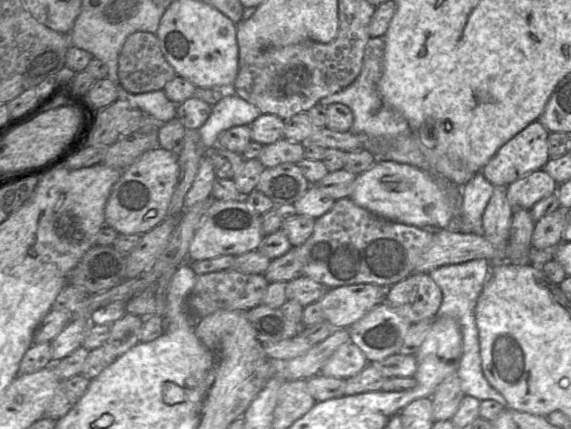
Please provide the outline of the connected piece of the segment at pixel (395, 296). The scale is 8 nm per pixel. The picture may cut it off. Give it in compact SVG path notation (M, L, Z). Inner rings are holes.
M412 273L387 290L386 302L409 323L439 317L442 290L429 273Z

